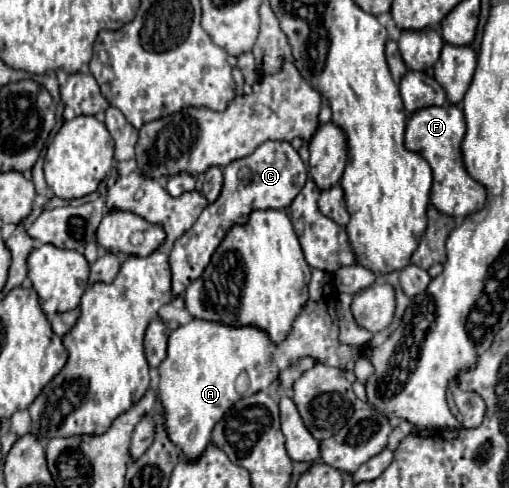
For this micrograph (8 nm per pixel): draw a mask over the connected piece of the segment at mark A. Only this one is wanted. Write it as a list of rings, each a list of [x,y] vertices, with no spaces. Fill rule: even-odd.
[[[314,268],[308,284],[308,302],[292,322],[288,338],[280,344],[272,342],[258,326],[224,326],[222,322],[204,322],[200,318],[192,318],[170,334],[166,358],[158,368],[158,398],[164,408],[168,436],[182,448],[186,460],[194,460],[206,450],[214,424],[236,400],[256,394],[264,386],[268,388],[284,368],[300,358],[310,356],[340,370],[354,368],[354,362],[364,356],[364,346],[348,346],[338,340],[336,296],[330,274]]]

